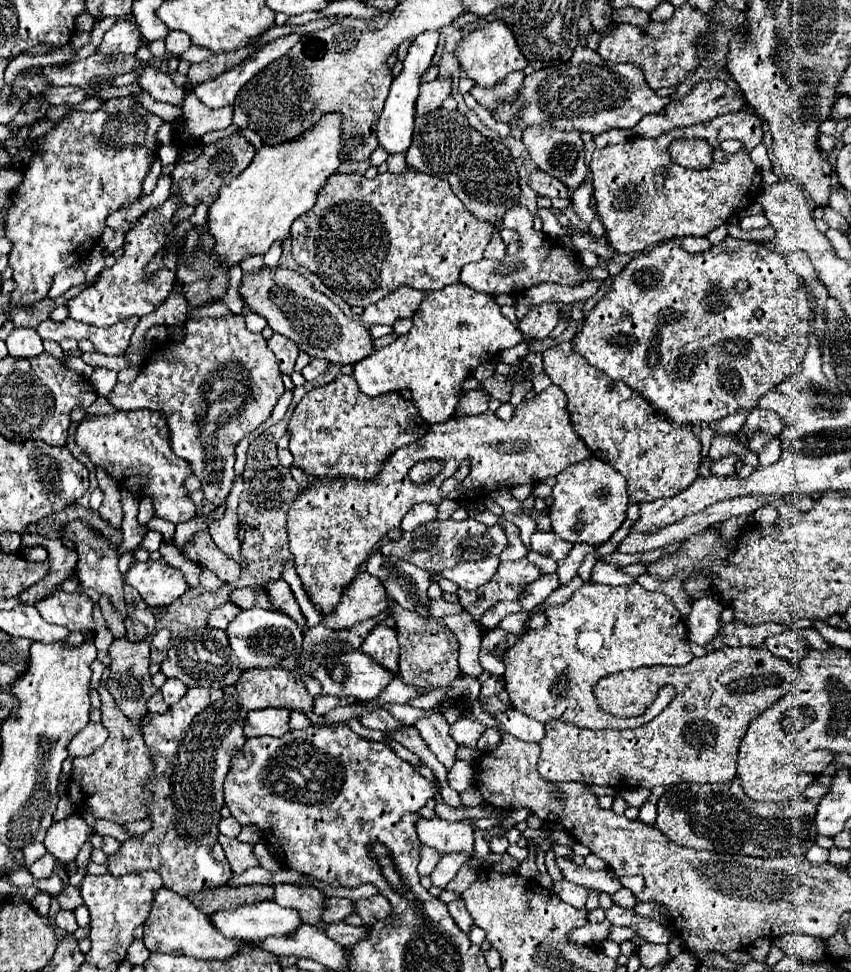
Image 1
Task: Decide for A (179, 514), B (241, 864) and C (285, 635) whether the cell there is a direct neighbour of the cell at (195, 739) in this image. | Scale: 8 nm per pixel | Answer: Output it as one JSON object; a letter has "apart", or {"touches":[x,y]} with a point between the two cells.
{"A":"apart","B":{"touches":[224,854]},"C":{"touches":[270,666]}}

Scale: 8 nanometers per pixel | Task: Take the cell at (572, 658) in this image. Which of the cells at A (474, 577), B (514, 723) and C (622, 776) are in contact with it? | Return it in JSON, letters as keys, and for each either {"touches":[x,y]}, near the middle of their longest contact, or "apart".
{"A":"apart","B":{"touches":[527,716]},"C":{"touches":[627,670]}}

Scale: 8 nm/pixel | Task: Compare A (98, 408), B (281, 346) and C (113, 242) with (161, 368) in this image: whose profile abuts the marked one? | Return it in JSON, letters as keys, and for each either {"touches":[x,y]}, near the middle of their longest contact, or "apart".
{"A":{"touches":[112,404]},"B":{"touches":[274,356]},"C":"apart"}

